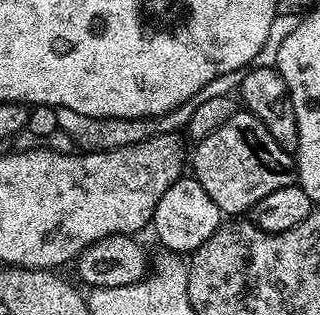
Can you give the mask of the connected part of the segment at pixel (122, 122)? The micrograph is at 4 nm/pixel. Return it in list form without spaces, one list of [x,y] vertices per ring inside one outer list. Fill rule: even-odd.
[[[224,74],[223,76],[216,77],[211,80],[209,84],[205,84],[199,92],[182,104],[177,105],[174,109],[168,110],[166,113],[158,114],[155,117],[141,117],[141,118],[95,118],[87,117],[83,114],[83,130],[68,130],[65,136],[73,142],[77,142],[82,149],[96,152],[99,150],[115,150],[123,146],[131,146],[135,143],[145,142],[149,138],[153,138],[159,134],[178,133],[185,127],[188,127],[189,119],[192,118],[195,110],[212,98],[223,97],[230,95],[239,84],[237,74]],[[181,129],[181,130],[180,130]]]

